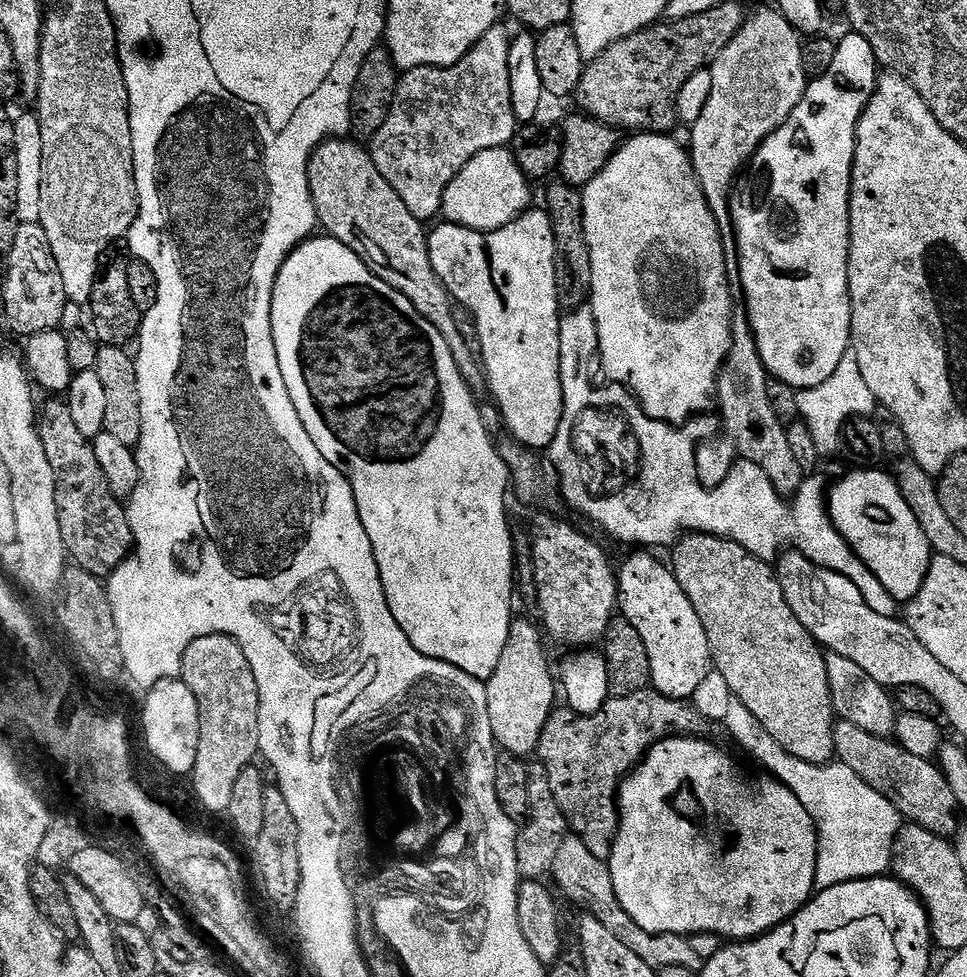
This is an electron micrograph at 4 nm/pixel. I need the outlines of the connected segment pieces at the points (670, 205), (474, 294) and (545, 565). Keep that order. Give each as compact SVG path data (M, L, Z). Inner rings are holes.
M636 134L633 140L625 139L615 154L606 162L606 166L582 189L584 193L584 229L586 242L591 246L590 266L592 267L592 290L590 307L594 314L594 322L598 326L598 351L606 361L606 374L621 381L632 391L637 404L645 414L663 424L682 425L699 417L708 407L713 407L716 400L716 380L720 376L720 368L732 345L732 288L728 285L728 264L730 258L724 252L725 233L720 223L714 218L710 206L706 202L706 194L702 194L702 186L696 177L689 149L684 148L668 134Z
M529 210L514 222L502 226L493 232L479 232L463 228L457 224L440 222L435 225L436 229L428 232L428 249L430 250L430 266L434 266L434 274L444 284L449 296L461 309L468 308L470 315L476 319L476 336L480 339L478 344L478 356L482 361L482 375L486 381L487 391L492 391L496 404L500 407L500 416L508 427L507 435L520 444L526 445L533 450L540 448L551 449L556 443L558 426L562 422L562 378L560 377L560 322L562 319L562 305L556 289L556 251L554 250L554 230L550 226L550 218L547 211Z
M540 514L530 529L535 603L544 615L542 628L551 643L553 640L568 648L564 650L584 650L603 641L604 631L614 619L618 608L618 572L586 533L548 515L552 514Z

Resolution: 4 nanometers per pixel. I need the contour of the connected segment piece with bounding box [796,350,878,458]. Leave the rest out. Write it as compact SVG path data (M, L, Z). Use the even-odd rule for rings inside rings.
M850 350L838 362L838 370L822 382L822 386L813 388L801 388L797 391L796 401L800 411L799 419L810 428L811 437L821 457L832 456L841 451L844 442L844 427L851 416L873 415L872 411L877 411L878 405L874 394L870 394L870 386L862 378L862 370L858 366L858 354Z

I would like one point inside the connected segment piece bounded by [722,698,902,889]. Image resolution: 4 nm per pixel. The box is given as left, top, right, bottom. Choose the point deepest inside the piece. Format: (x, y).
(856, 828)

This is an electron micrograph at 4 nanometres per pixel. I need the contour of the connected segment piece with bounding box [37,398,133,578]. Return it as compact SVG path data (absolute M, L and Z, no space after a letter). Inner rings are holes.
M50 398L41 407L37 419L40 441L54 472L55 505L58 506L58 522L62 531L64 549L71 561L87 573L106 578L127 559L132 542L132 527L125 505L115 498L96 460L93 443L89 437L79 433L67 401ZM114 520L118 535L100 542L102 534Z

